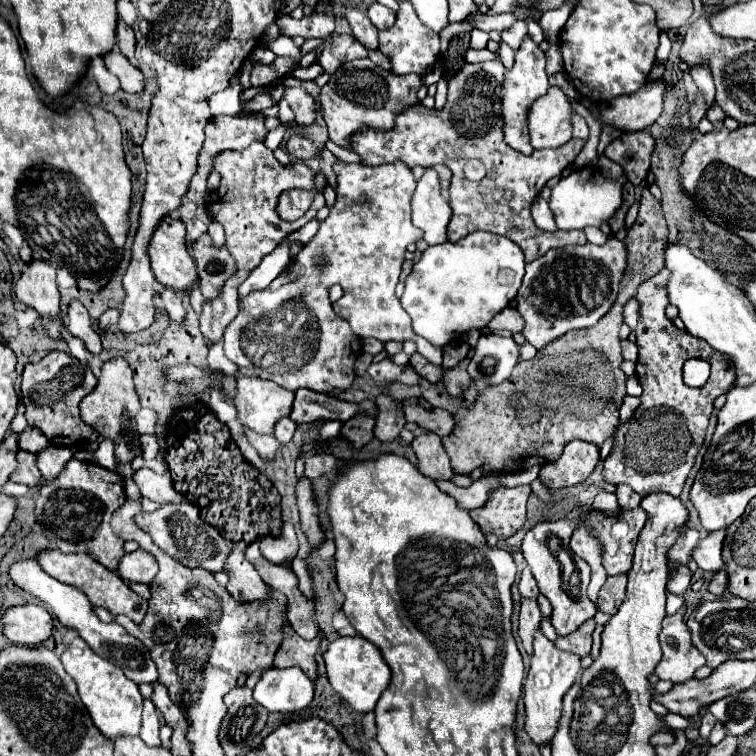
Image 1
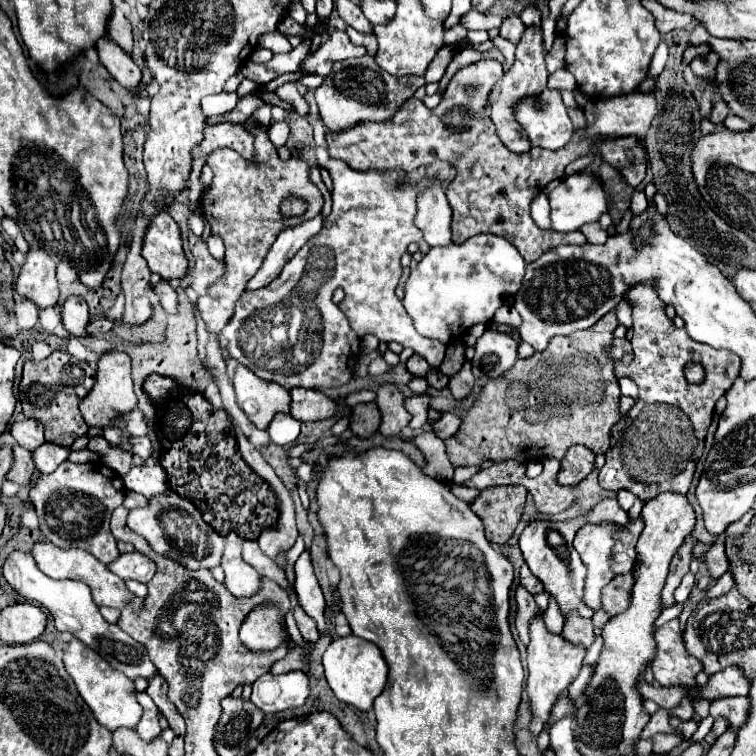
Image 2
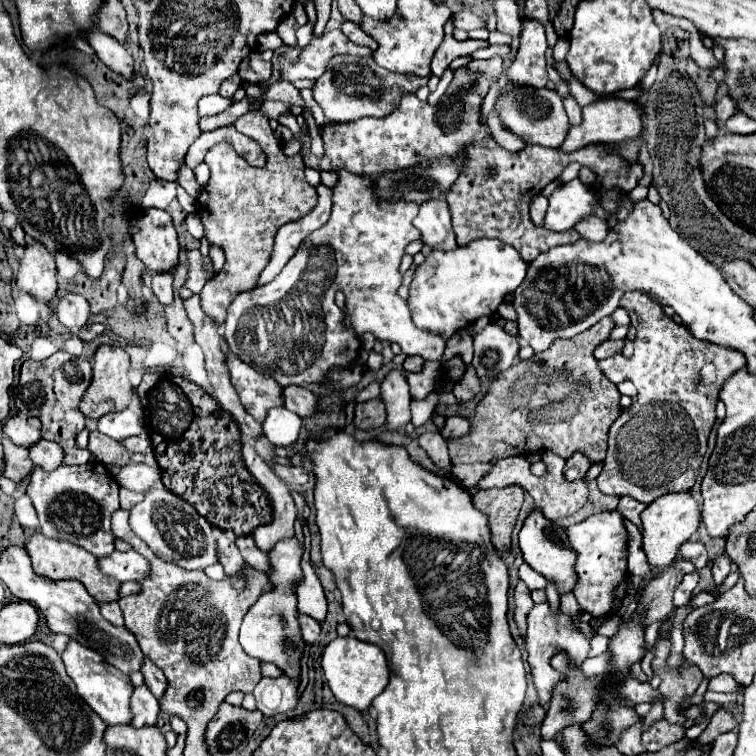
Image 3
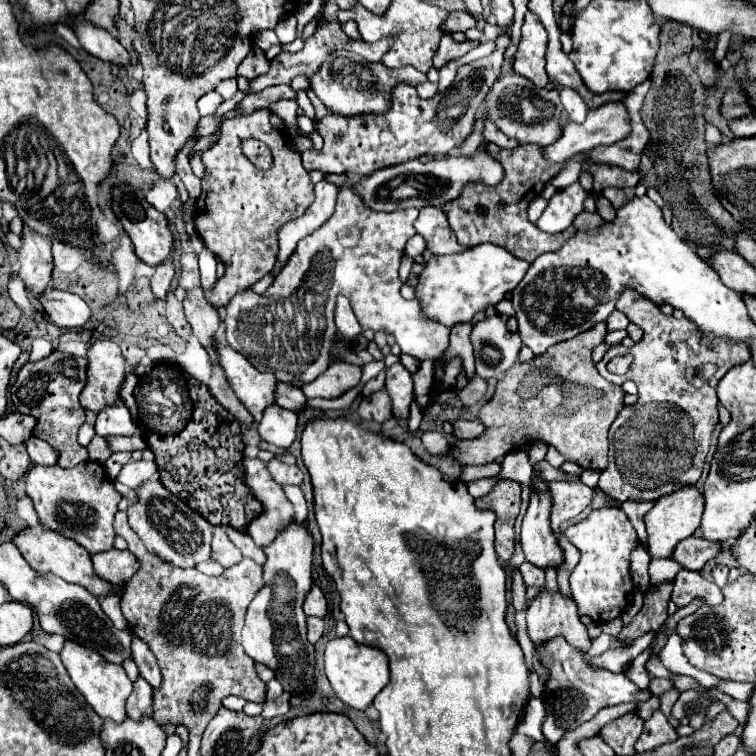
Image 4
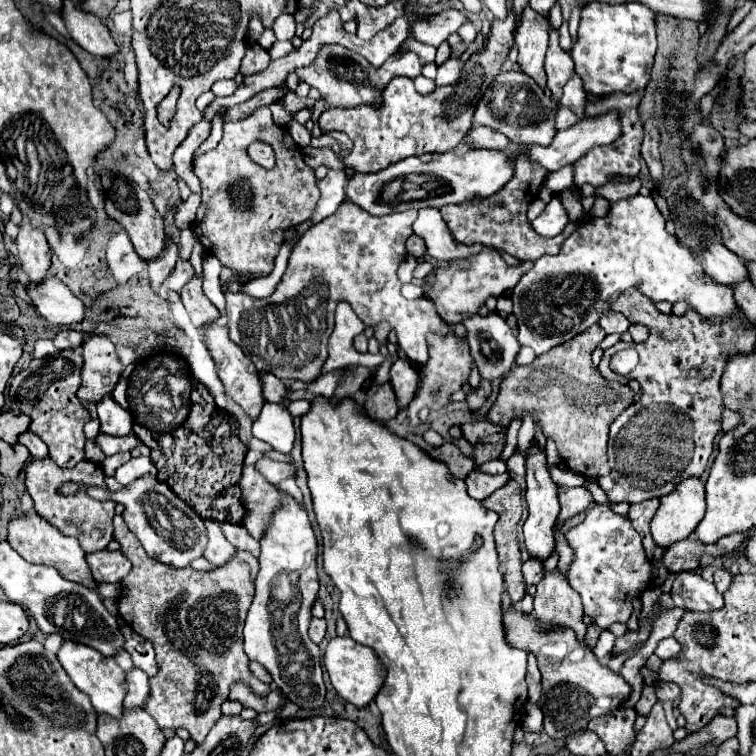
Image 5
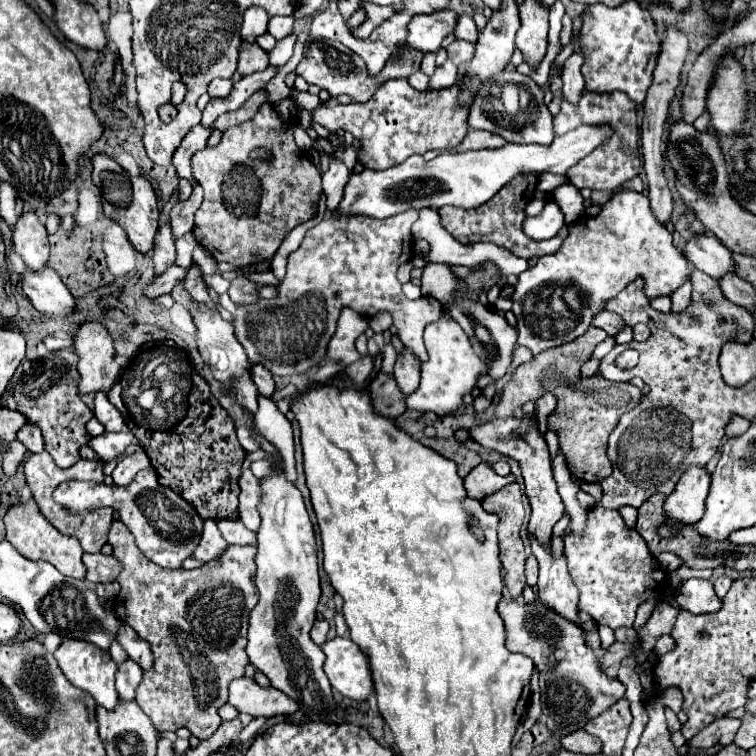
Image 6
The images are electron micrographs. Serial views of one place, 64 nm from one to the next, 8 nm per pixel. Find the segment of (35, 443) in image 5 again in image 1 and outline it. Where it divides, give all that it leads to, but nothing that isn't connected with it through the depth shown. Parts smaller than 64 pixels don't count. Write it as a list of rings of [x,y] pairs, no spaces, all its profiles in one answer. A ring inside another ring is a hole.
[[[48,446],[44,452],[38,452],[38,470],[46,480],[52,480],[58,476],[58,472],[64,468],[64,464],[72,458],[72,450],[66,446]]]

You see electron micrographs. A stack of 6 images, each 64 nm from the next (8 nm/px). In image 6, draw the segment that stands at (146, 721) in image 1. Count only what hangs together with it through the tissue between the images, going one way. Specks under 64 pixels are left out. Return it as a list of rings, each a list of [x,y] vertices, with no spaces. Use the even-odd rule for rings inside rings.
[[[132,658],[124,660],[116,672],[116,690],[118,690],[120,698],[132,700],[134,690],[140,684],[140,680],[142,680],[142,668]]]

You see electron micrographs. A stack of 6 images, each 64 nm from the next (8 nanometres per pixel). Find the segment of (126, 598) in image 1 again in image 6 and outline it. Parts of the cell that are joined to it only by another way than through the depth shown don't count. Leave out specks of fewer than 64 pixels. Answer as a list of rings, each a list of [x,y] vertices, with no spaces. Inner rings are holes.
[[[32,498],[28,502],[12,504],[4,516],[4,524],[6,524],[6,540],[20,554],[28,556],[30,560],[46,560],[46,562],[54,564],[64,576],[84,578],[86,568],[82,564],[84,550],[82,550],[80,542],[76,538],[56,532],[56,528],[52,528],[52,524],[48,524],[48,520],[44,520],[44,514],[36,508],[36,502]]]

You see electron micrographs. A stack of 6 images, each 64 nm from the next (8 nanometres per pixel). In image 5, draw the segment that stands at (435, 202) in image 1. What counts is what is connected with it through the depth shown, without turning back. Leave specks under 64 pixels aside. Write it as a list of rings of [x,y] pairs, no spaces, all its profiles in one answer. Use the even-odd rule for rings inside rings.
[[[424,208],[420,210],[416,222],[414,222],[414,234],[420,236],[426,246],[428,254],[438,262],[448,260],[468,260],[468,256],[476,256],[488,246],[464,246],[460,244],[448,230],[446,222],[440,216],[440,210],[436,208]]]

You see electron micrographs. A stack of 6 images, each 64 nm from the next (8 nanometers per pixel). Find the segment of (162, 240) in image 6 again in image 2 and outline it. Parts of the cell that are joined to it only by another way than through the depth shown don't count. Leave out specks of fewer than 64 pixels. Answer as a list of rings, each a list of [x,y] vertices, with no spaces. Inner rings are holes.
[[[158,280],[154,286],[152,286],[154,294],[160,298],[160,304],[166,312],[176,312],[176,306],[178,306],[178,298],[176,298],[176,292],[172,288],[170,282],[166,280]]]

